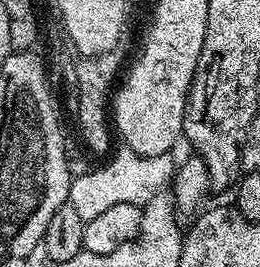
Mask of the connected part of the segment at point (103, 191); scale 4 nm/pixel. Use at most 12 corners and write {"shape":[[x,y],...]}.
{"shape":[[127,150],[72,177],[68,203],[83,220],[109,206],[143,206],[171,185],[172,152]]}

